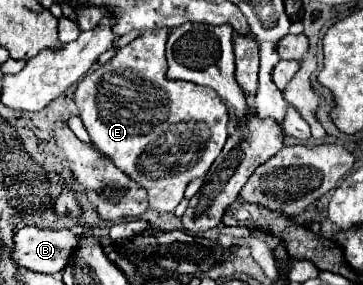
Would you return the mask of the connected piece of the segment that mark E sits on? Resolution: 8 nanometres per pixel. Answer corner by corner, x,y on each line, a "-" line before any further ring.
145,30
143,36
133,40
129,46
119,48
107,64
101,64
79,82
75,90
75,104
93,144
105,152
119,170
149,192
149,206
159,212
173,212
181,202
187,184
193,178
207,174
217,154
223,150
229,116
227,106
223,106
215,90
167,78
165,42
167,30

